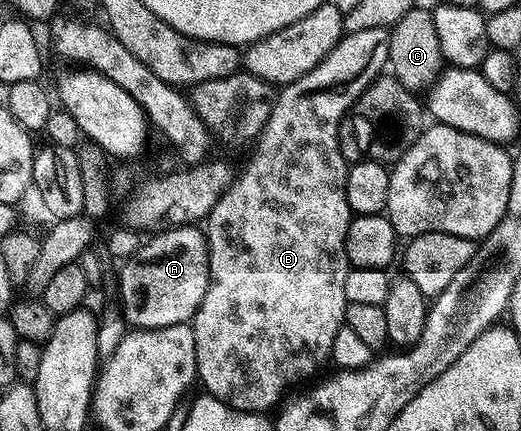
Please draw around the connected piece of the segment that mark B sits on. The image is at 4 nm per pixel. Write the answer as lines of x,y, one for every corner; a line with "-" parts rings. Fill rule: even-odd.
388,29
345,33
334,47
334,51
330,51
330,55
326,55
326,59
322,59
322,63
318,63
314,71
302,75
302,79
294,83
283,86
275,94
270,119
266,119
264,130
251,146
252,154
249,155
244,170
231,178
231,184
208,213
206,236
210,283
206,287
206,299
202,299
200,310
192,316
190,322
196,344
196,375
199,384
204,384
203,392
207,396
217,397
232,409
241,409
247,413
264,413
271,405
276,407
281,404
291,385
314,376
324,364
329,364
334,347
334,335
338,335
338,331
345,325
344,312
348,306
346,275
350,268
346,255
346,231
354,216
352,208
346,203
346,175
349,162
344,160
340,150
340,121
348,114
348,108
366,91
366,87
385,72
388,63
388,35

